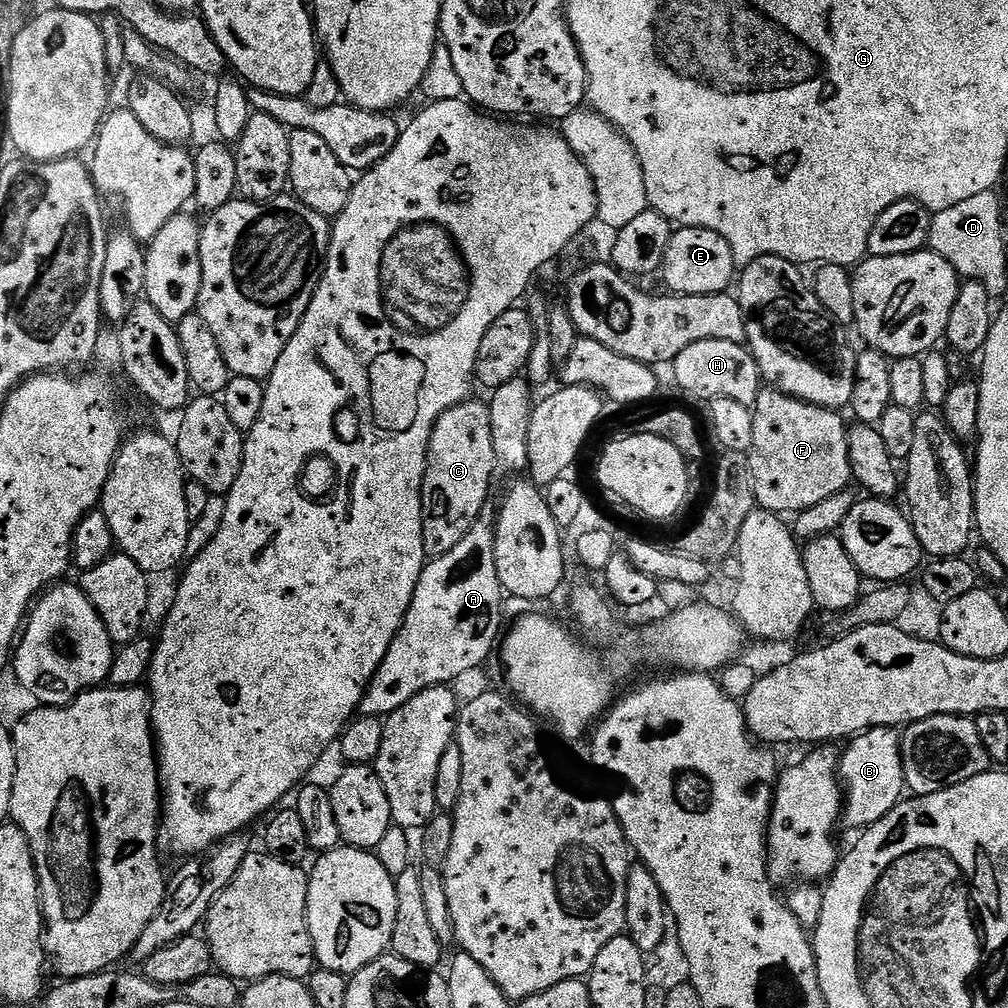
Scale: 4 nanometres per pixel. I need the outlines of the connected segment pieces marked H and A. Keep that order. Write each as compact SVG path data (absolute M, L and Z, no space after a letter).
M703 340L686 346L674 362L676 384L688 396L697 396L700 400L711 402L716 397L730 398L734 402L755 405L758 394L762 391L760 367L744 344L722 342L721 340Z
M486 506L480 511L479 518L466 534L466 538L462 538L462 542L458 542L454 550L425 563L424 572L420 575L420 581L414 590L412 605L404 616L400 631L392 640L376 675L367 685L367 695L362 701L365 709L395 710L406 706L406 702L410 702L410 698L414 698L422 690L451 685L451 680L474 671L491 654L492 643L496 640L496 627L500 624L500 596L502 597L498 566L494 558L497 515L495 507Z

